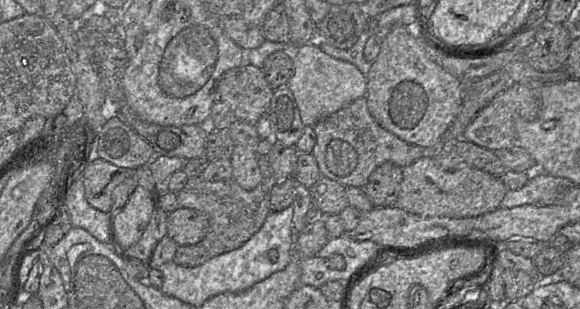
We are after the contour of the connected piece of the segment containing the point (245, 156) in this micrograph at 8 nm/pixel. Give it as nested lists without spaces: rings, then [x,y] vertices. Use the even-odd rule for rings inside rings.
[[[235,145],[231,155],[232,178],[246,190],[254,189],[262,182],[255,148]]]

